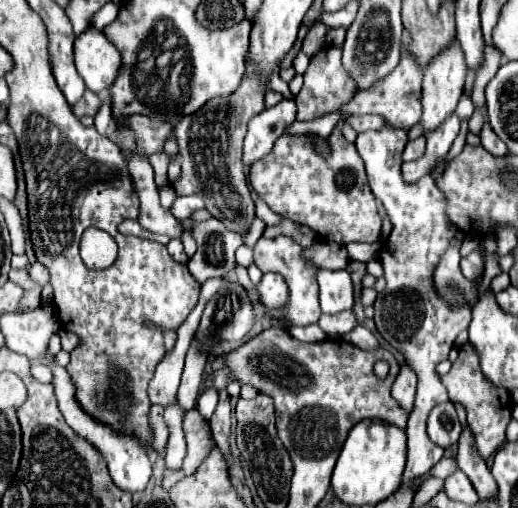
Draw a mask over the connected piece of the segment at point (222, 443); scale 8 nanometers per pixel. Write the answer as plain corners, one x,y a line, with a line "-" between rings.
219,391
219,405
213,413
213,417
209,419
211,431
213,431
213,439
217,443
217,447
225,453
231,453
229,449
229,435
231,435
231,405
229,405
229,395
227,391

